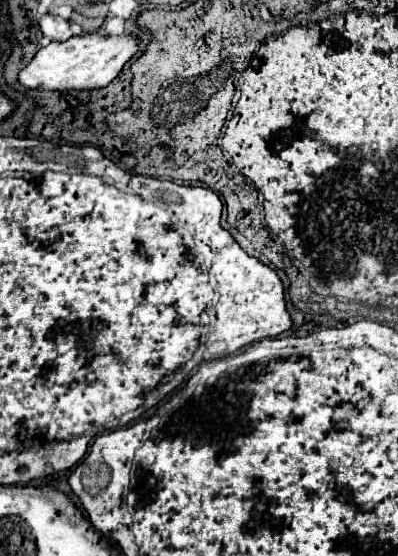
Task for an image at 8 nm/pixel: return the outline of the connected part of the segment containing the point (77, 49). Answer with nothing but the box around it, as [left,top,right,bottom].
[20,31,140,91]

